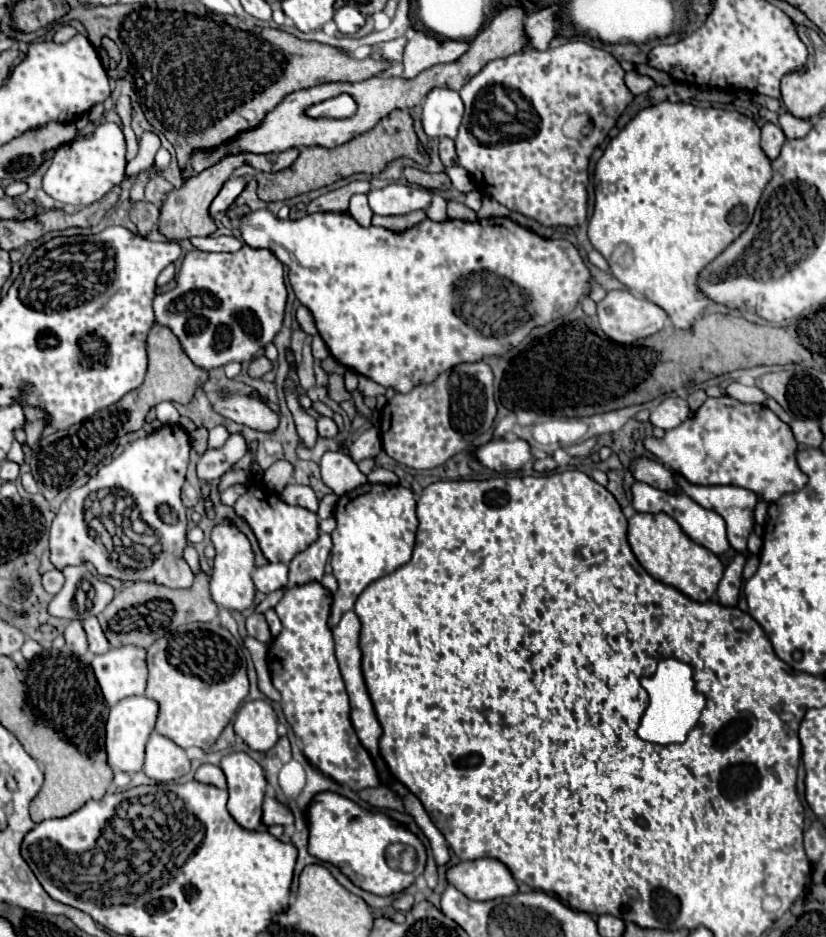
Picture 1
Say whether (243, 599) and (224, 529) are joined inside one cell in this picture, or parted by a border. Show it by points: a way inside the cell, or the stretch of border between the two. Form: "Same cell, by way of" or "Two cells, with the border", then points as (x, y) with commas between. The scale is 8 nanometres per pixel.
Same cell, by way of (248, 597)

